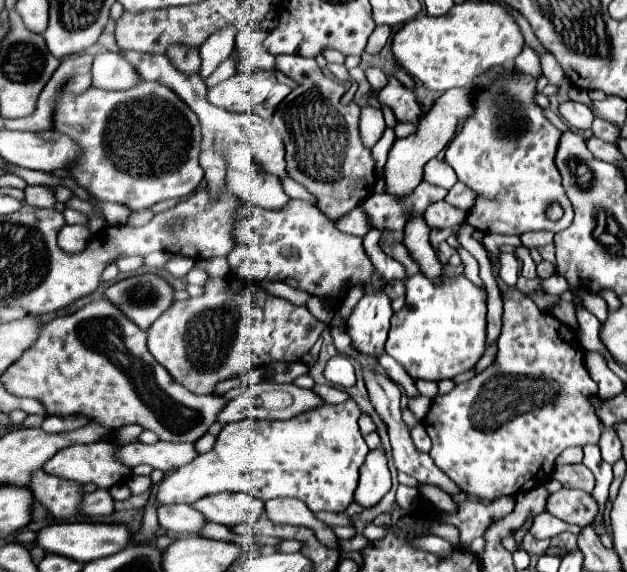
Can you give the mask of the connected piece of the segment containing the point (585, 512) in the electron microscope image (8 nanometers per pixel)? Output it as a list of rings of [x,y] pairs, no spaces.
[[[560,489],[548,497],[546,511],[570,525],[584,527],[584,523],[594,521],[598,507],[596,501],[580,489]]]

